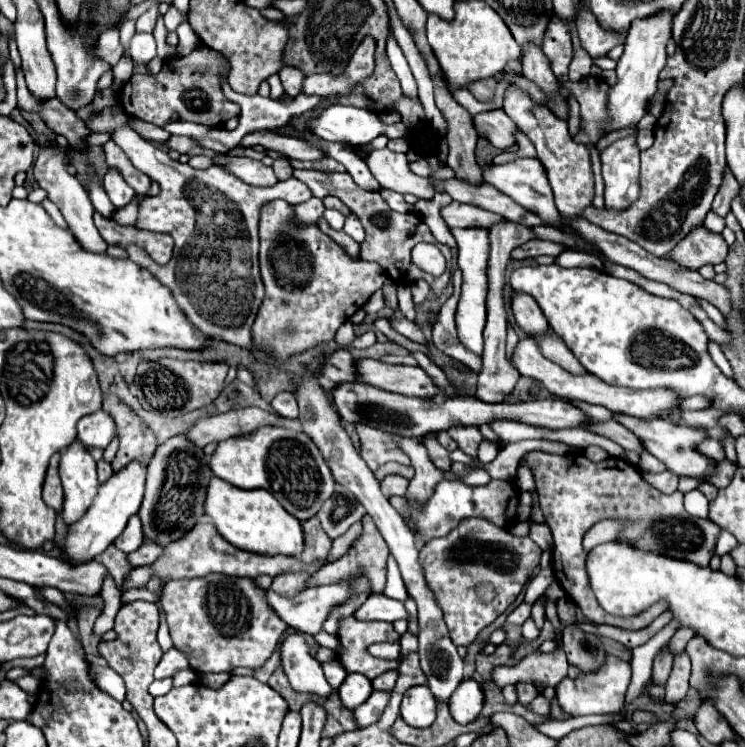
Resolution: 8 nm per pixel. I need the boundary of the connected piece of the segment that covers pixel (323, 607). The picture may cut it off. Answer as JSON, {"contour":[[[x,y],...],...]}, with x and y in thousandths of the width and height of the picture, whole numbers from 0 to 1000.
{"contour":[[[479,764],[477,770],[471,770],[468,775],[463,778],[455,778],[450,783],[428,783],[428,786],[415,786],[409,788],[401,799],[393,799],[393,802],[385,802],[385,799],[374,799],[369,797],[366,791],[358,794],[358,802],[364,807],[364,813],[369,815],[369,821],[374,821],[374,826],[396,845],[407,845],[407,847],[428,847],[434,842],[434,834],[436,829],[444,823],[444,818],[452,813],[452,810],[460,810],[463,805],[479,799],[482,794],[490,794],[493,799],[501,797],[501,788],[498,788],[498,780],[493,775],[493,770],[487,764]]]}

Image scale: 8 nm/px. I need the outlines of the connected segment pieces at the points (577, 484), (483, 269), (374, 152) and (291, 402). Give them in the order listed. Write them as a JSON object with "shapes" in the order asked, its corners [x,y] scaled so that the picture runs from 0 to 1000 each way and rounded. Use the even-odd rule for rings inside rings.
{"shapes":[[[[713,604],[705,609],[710,625],[715,628],[718,636],[718,652],[721,652],[721,663],[723,663],[723,673],[726,673],[726,684],[729,692],[734,697],[734,703],[740,705],[745,730],[742,730],[742,764],[748,778],[753,780],[753,786],[758,788],[758,794],[774,807],[774,813],[783,818],[783,823],[796,831],[796,834],[817,834],[817,837],[828,837],[828,839],[839,839],[839,842],[860,842],[868,839],[879,826],[885,826],[893,818],[893,810],[877,810],[874,815],[868,815],[866,821],[860,821],[858,826],[842,826],[842,829],[831,829],[831,826],[820,826],[817,821],[812,821],[807,815],[807,810],[801,807],[793,786],[791,786],[791,772],[785,767],[785,746],[788,738],[783,738],[780,732],[780,722],[785,716],[785,711],[791,705],[796,705],[801,697],[815,695],[815,692],[842,692],[842,697],[847,697],[847,708],[842,708],[842,714],[836,714],[836,719],[831,724],[852,724],[860,735],[879,735],[885,740],[895,740],[901,746],[911,746],[911,748],[922,748],[922,751],[933,751],[936,756],[952,756],[957,738],[960,738],[960,727],[965,722],[968,705],[960,703],[952,695],[941,695],[941,692],[930,692],[919,684],[917,679],[917,660],[906,657],[901,663],[893,663],[890,657],[874,652],[863,639],[860,631],[847,622],[839,614],[831,612],[817,612],[812,617],[796,620],[791,617],[783,606],[761,606],[761,609],[737,609],[729,604]]],[[[605,307],[616,333],[616,360],[621,363],[621,390],[611,419],[616,456],[638,475],[648,473],[648,438],[651,438],[651,395],[654,395],[654,347],[656,347],[656,307]]],[[[519,197],[495,199],[490,205],[490,218],[511,250],[528,253],[533,258],[554,258],[562,266],[579,266],[584,261],[570,237],[552,232],[544,205],[530,205]]],[[[380,523],[380,526],[372,526],[369,534],[364,537],[364,545],[369,548],[369,553],[374,553],[377,558],[388,558],[388,561],[396,561],[399,558],[399,537],[396,537],[396,529],[388,526],[388,523]]]]}

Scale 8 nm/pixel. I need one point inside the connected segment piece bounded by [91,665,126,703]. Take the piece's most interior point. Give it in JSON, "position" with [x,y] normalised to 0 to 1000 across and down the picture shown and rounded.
{"position":[146,912]}

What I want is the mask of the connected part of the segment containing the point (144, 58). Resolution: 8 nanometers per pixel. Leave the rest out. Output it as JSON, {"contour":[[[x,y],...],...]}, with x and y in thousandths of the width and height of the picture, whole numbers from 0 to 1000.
{"contour":[[[181,44],[176,55],[176,79],[184,84],[181,98],[195,98],[195,84],[211,74],[208,50],[200,44]]]}

